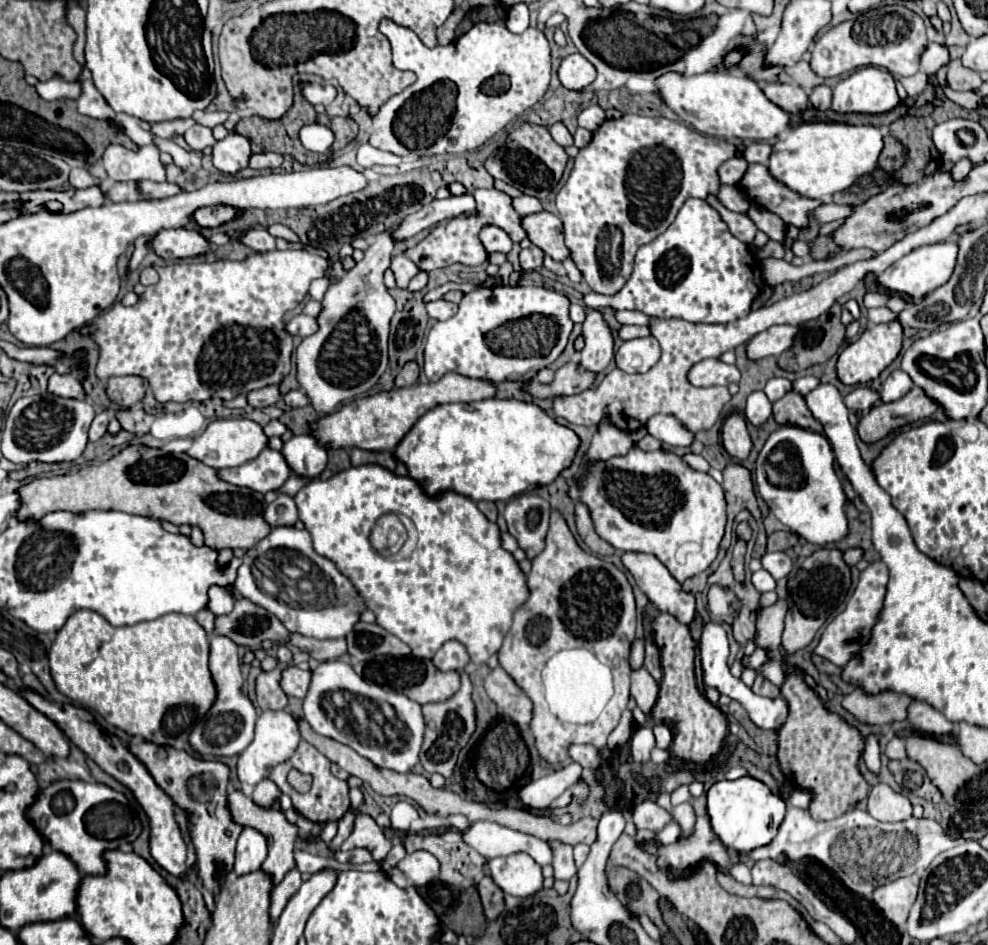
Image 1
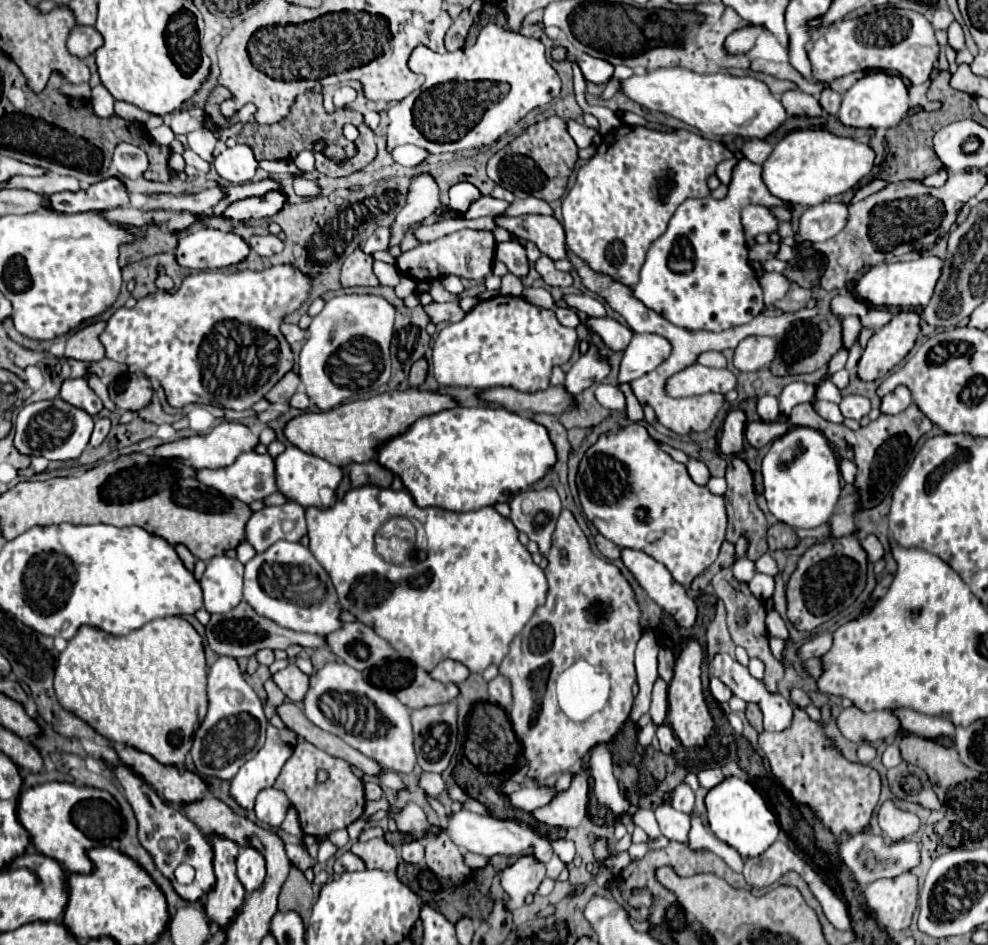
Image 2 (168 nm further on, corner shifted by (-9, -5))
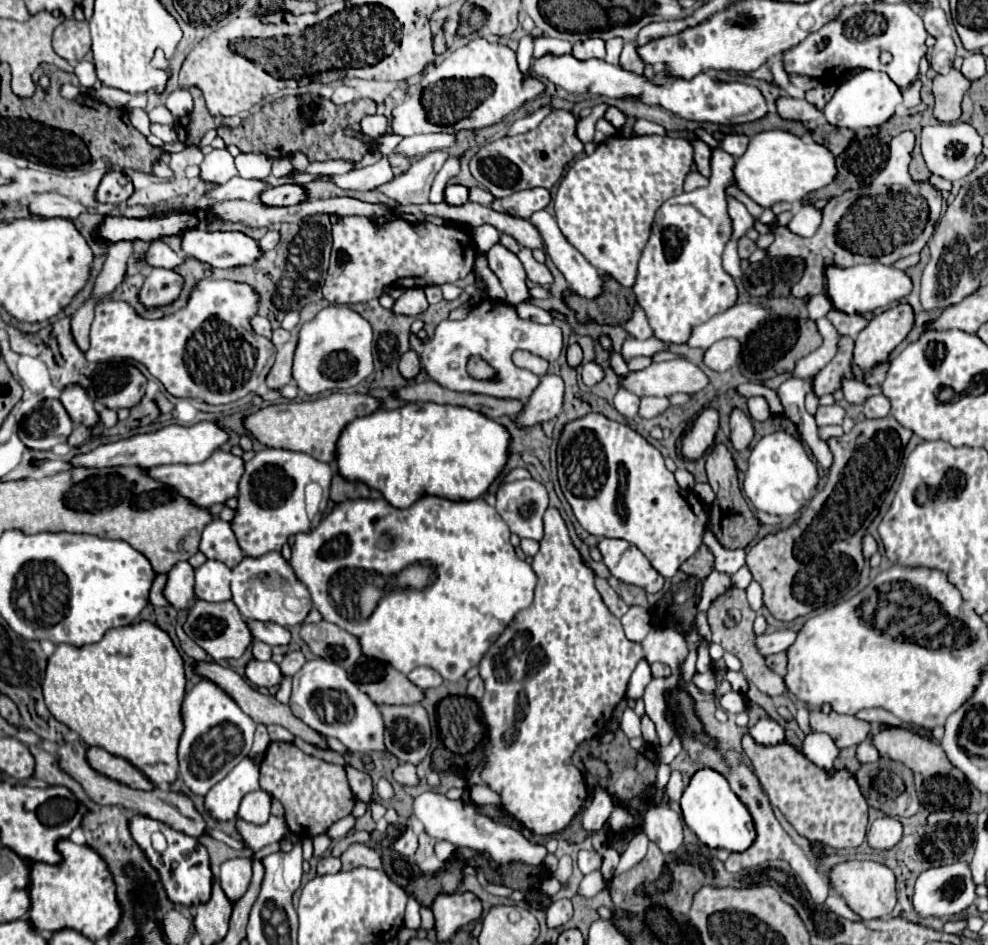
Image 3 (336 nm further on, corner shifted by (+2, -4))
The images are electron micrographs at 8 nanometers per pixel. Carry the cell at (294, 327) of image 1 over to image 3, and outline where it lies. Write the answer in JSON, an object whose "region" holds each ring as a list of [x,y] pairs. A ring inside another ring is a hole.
{"region":[[[254,315],[254,317],[250,319],[250,325],[252,325],[252,329],[254,329],[258,335],[266,335],[266,337],[272,335],[272,327],[270,327],[270,321],[268,321],[266,317]]]}

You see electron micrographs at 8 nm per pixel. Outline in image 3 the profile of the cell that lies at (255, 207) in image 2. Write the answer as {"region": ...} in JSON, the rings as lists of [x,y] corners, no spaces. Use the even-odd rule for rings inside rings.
{"region":[[[286,183],[280,187],[270,187],[260,195],[266,205],[296,205],[306,199],[306,189],[296,183]]]}

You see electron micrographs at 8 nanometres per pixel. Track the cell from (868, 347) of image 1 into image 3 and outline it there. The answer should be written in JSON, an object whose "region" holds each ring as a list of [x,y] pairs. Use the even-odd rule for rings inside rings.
{"region":[[[908,303],[894,305],[892,309],[876,315],[860,333],[854,347],[854,363],[868,371],[900,345],[914,325],[914,311]]]}

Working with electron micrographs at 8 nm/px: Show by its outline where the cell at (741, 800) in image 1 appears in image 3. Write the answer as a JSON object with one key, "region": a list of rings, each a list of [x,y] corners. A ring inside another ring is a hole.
{"region":[[[708,767],[698,769],[692,775],[688,787],[682,793],[680,809],[682,809],[682,817],[684,817],[686,825],[710,849],[728,849],[728,851],[740,853],[740,851],[748,849],[756,837],[748,809],[732,793],[728,781],[720,773],[716,773]]]}

